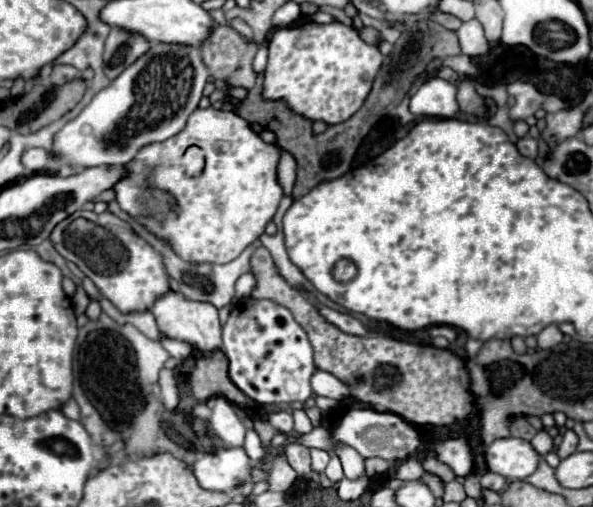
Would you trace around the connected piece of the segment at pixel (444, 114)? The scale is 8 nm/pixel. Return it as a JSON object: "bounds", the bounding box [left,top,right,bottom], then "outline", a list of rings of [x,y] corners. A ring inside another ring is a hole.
{"bounds":[409,77,459,119],"outline":[[[433,77],[419,85],[419,89],[411,95],[409,111],[417,117],[435,117],[435,119],[449,119],[459,111],[457,105],[457,85]]]}

